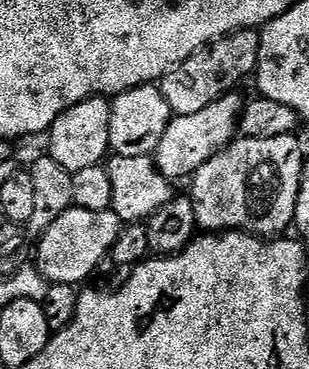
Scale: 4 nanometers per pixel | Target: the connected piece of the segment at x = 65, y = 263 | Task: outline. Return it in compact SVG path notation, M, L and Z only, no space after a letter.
M71 206L63 211L48 230L39 236L40 248L35 248L34 259L40 262L40 271L48 278L49 284L70 283L80 285L83 279L96 275L101 261L108 251L118 242L122 222L111 209L91 211L78 206Z

